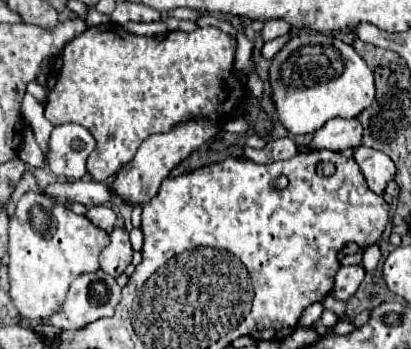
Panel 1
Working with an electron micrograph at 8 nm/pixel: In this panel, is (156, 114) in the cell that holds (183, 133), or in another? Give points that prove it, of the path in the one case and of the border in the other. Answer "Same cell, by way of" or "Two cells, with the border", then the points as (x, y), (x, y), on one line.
Two cells, with the border (145, 140), (148, 136), (152, 136), (152, 134), (170, 132), (172, 128), (175, 128), (178, 124), (188, 122), (188, 120), (208, 120)

